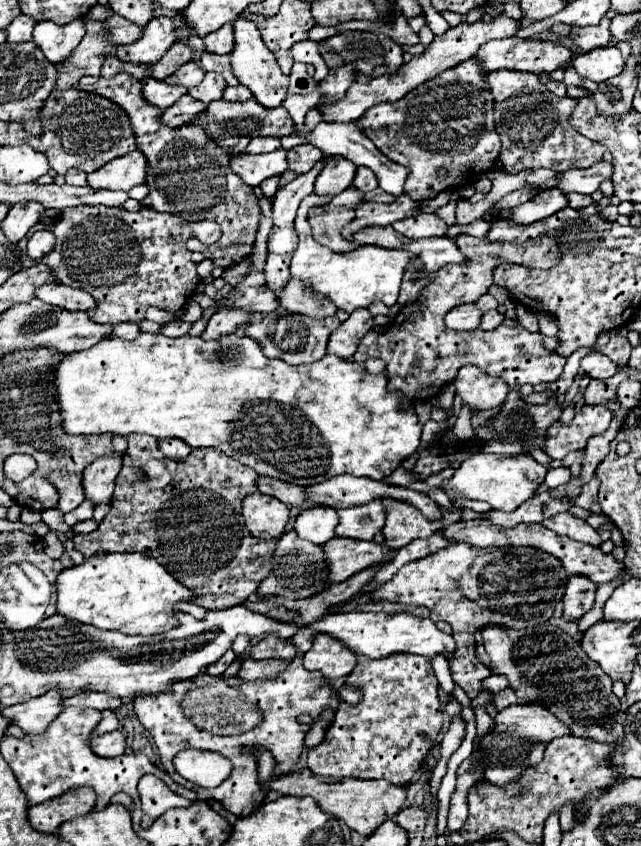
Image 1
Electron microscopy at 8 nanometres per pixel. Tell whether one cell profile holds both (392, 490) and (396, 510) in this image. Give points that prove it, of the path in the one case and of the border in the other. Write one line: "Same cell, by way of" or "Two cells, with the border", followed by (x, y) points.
Two cells, with the border (383, 498), (393, 497), (399, 500), (406, 500), (408, 503), (414, 504), (427, 518), (433, 520), (438, 520), (442, 516), (440, 508)

